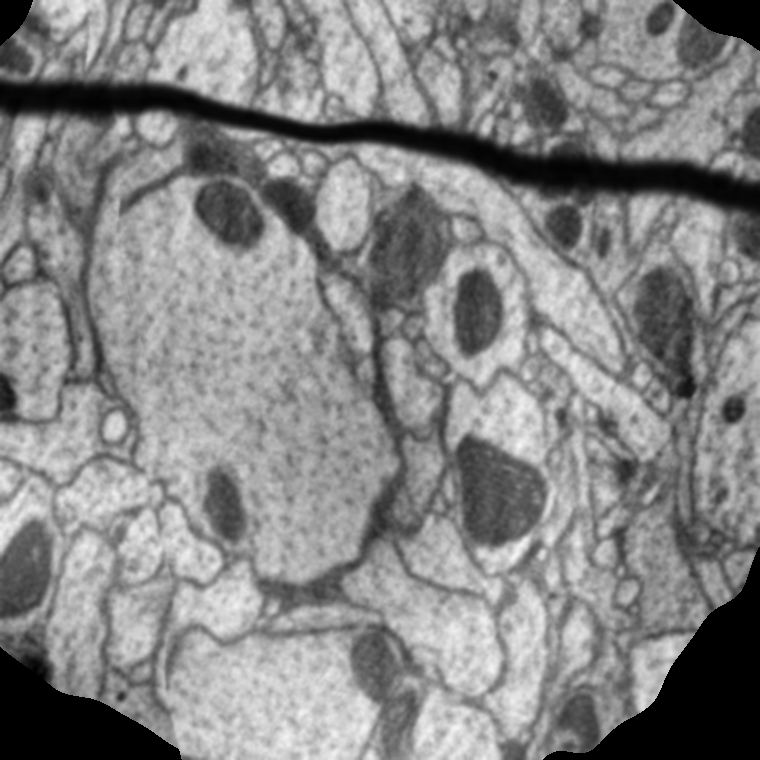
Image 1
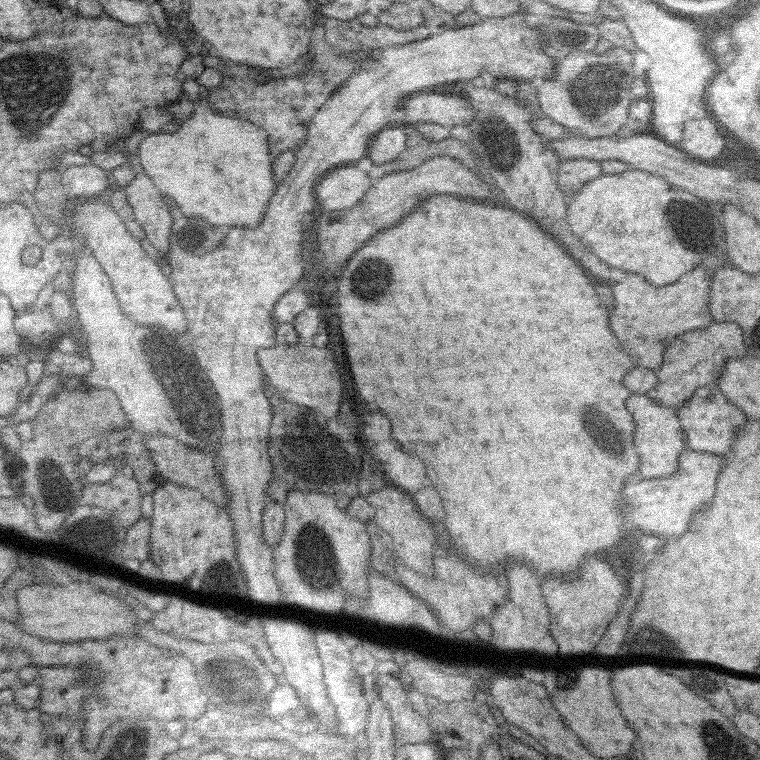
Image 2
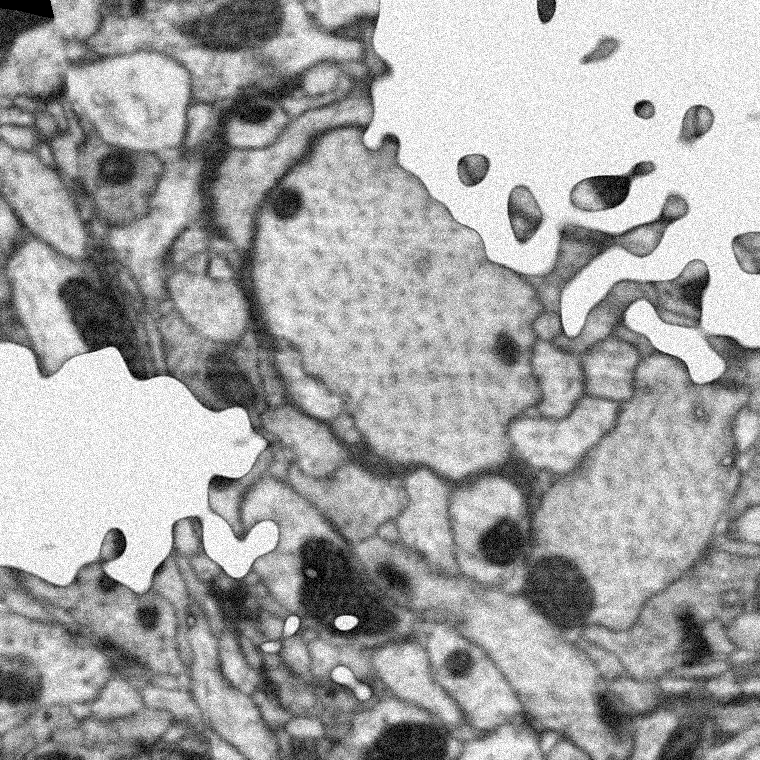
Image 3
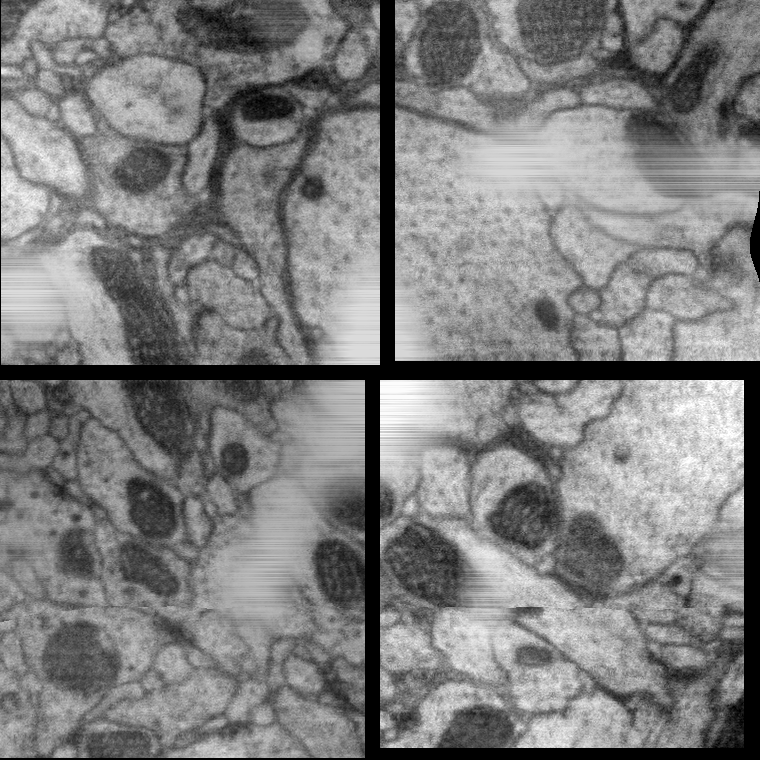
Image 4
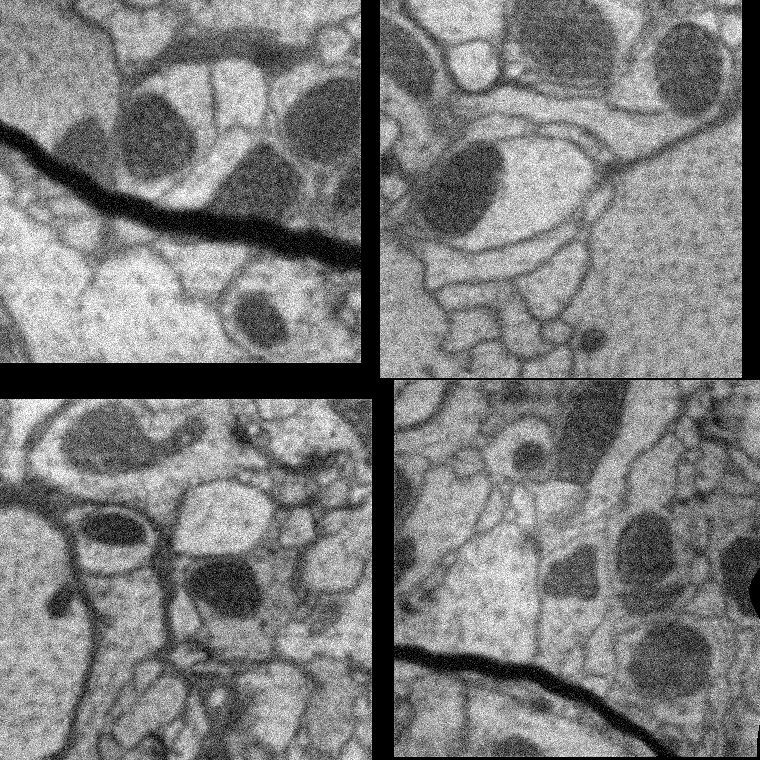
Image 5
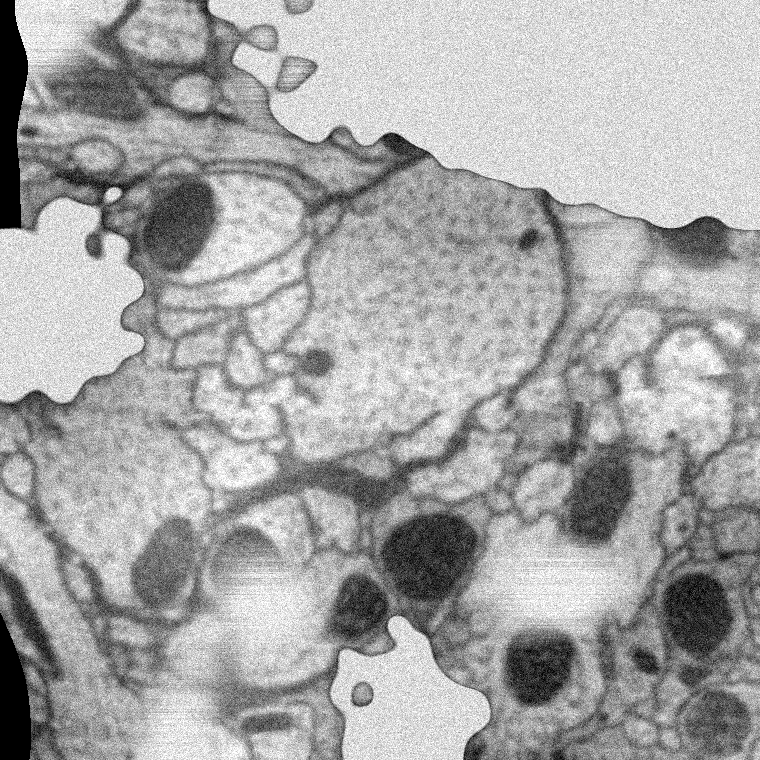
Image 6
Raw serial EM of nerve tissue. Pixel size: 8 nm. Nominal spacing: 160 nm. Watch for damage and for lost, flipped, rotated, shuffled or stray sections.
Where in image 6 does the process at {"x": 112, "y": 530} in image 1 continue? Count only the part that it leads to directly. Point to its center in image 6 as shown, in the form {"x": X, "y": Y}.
{"x": 214, "y": 397}

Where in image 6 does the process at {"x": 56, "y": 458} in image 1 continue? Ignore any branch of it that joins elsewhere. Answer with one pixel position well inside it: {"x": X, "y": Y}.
{"x": 267, "y": 323}

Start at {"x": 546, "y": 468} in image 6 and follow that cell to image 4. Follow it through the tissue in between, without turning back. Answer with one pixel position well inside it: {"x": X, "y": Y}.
{"x": 243, "y": 456}

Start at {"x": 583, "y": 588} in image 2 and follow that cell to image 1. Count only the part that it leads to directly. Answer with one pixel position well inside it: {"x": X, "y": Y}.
{"x": 455, "y": 634}

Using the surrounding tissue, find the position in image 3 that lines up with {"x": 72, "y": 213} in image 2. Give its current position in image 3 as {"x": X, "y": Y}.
{"x": 3, "y": 169}

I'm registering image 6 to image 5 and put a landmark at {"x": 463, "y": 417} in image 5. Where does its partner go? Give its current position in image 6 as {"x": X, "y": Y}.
{"x": 482, "y": 466}

